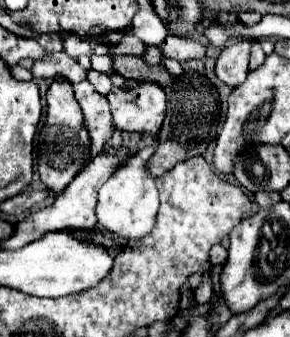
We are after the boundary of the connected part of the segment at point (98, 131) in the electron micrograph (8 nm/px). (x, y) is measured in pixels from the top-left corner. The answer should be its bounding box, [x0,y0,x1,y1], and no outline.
[72,81,114,155]

